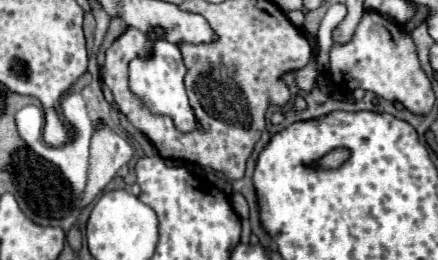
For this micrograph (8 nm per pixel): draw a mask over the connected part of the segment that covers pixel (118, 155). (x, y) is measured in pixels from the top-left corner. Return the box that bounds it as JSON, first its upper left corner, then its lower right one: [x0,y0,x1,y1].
[78,124,134,208]

